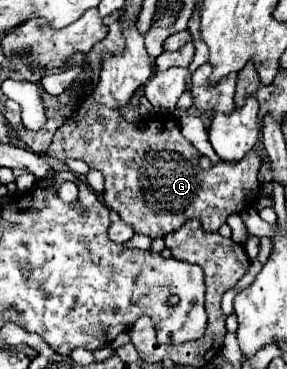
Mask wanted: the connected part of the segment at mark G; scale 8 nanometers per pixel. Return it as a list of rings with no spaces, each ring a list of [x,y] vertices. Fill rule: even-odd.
[[[93,97],[89,101],[89,111],[79,119],[77,123],[65,123],[59,127],[53,135],[53,141],[49,145],[49,155],[57,167],[63,167],[67,159],[81,159],[91,169],[101,171],[105,179],[105,191],[103,201],[109,209],[117,211],[121,221],[125,221],[129,227],[135,229],[135,233],[143,233],[151,239],[165,237],[167,233],[177,231],[185,221],[197,217],[203,223],[205,231],[217,231],[225,219],[231,213],[239,213],[245,207],[251,207],[257,201],[257,195],[261,191],[261,185],[257,181],[257,173],[261,167],[261,157],[255,151],[249,151],[239,163],[213,163],[209,171],[199,169],[199,151],[181,135],[179,123],[173,115],[155,115],[145,123],[145,129],[137,129],[133,123],[127,123],[121,115],[121,111],[101,107],[95,103]],[[105,115],[105,123],[101,123],[97,117]]]

